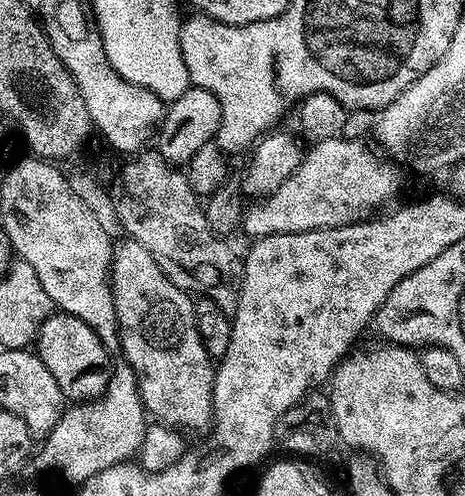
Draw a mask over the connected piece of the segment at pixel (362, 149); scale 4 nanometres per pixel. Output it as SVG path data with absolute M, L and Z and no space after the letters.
M343 136L311 143L294 176L282 188L253 201L245 209L243 232L255 240L275 234L351 226L354 220L367 215L367 210L382 205L384 198L394 197L404 186L405 171L383 153L372 151L368 144Z

